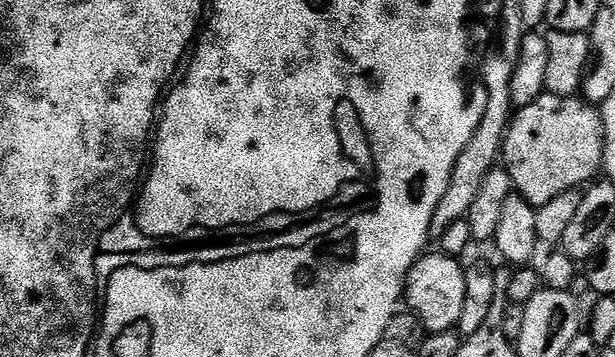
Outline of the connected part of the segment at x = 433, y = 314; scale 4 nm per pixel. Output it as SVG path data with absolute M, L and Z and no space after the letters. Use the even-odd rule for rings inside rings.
M441 250L435 252L427 251L418 257L410 268L406 276L406 286L404 289L404 304L410 307L410 312L426 327L427 333L449 332L457 329L460 322L460 314L464 310L464 298L466 297L466 268L461 259L448 256Z

